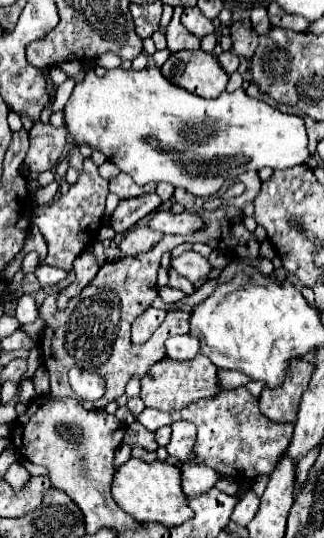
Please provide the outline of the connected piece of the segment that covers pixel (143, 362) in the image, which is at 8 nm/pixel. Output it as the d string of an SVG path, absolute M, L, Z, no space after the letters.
M175 189L175 201L181 203L187 211L203 215L205 229L195 231L191 235L165 235L151 251L145 251L143 255L133 255L133 257L123 257L119 261L109 261L105 263L99 273L93 277L93 281L81 291L79 297L69 301L69 307L65 311L59 311L55 305L57 295L49 295L43 305L41 305L41 319L45 321L43 329L43 339L41 339L41 353L43 353L43 363L51 375L51 395L61 397L69 395L69 381L67 381L67 371L75 365L101 373L107 379L107 391L105 395L95 401L95 409L105 409L109 401L115 401L125 393L127 381L137 375L143 377L147 369L161 361L165 357L165 341L169 335L179 335L189 331L189 312L168 311L165 323L159 325L159 329L153 333L153 337L145 345L133 345L131 343L131 323L137 317L137 311L145 311L151 306L158 294L157 269L161 265L161 255L165 251L173 251L179 243L206 243L219 251L235 247L235 239L231 239L231 223L225 217L223 209L215 211L205 211L203 209L203 199L197 209L197 197L183 191Z

